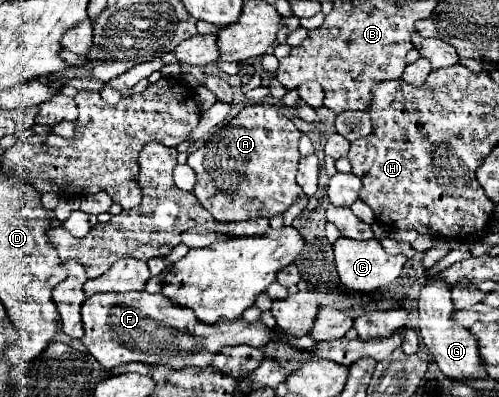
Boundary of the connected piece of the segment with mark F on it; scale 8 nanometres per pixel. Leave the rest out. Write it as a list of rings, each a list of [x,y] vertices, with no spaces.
[[[145,290],[125,292],[125,294],[95,294],[95,296],[91,296],[83,302],[81,316],[83,316],[83,330],[85,330],[83,344],[103,368],[115,368],[115,366],[121,366],[121,364],[127,364],[127,362],[169,364],[171,368],[185,368],[185,366],[205,368],[205,366],[211,364],[213,356],[223,346],[247,344],[247,346],[263,348],[273,338],[273,328],[267,328],[261,320],[258,320],[255,324],[249,323],[243,318],[233,320],[233,322],[221,320],[219,324],[209,326],[209,324],[199,322],[189,308],[175,306],[163,294],[149,294]]]

